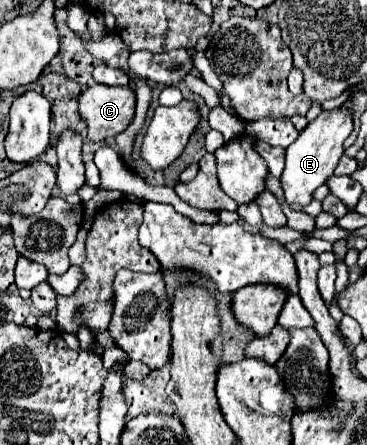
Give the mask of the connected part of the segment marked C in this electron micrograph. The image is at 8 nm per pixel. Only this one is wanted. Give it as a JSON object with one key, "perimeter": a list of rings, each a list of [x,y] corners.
{"perimeter":[[[93,83],[79,95],[79,115],[87,121],[87,137],[95,143],[123,133],[135,115],[135,93],[129,87],[103,87]]]}

